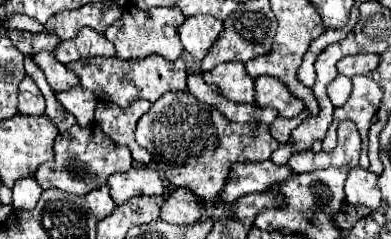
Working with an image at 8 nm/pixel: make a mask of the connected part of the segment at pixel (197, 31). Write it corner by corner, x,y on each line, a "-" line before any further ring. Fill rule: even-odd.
188,16
184,24
178,30
178,36
182,40
182,46
186,52
190,52
194,58
202,60
216,42
216,36
222,30
222,20
216,20
212,16

